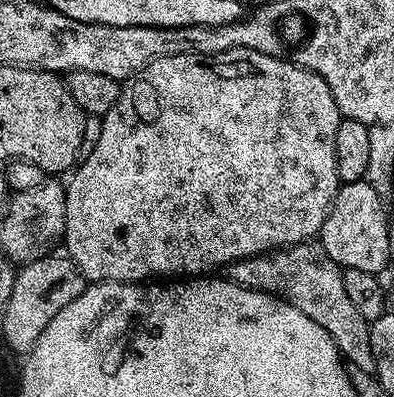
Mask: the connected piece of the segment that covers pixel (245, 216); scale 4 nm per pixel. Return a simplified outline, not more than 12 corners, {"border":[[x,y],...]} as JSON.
{"border":[[257,50],[157,58],[70,173],[84,281],[318,237],[331,88]]}

